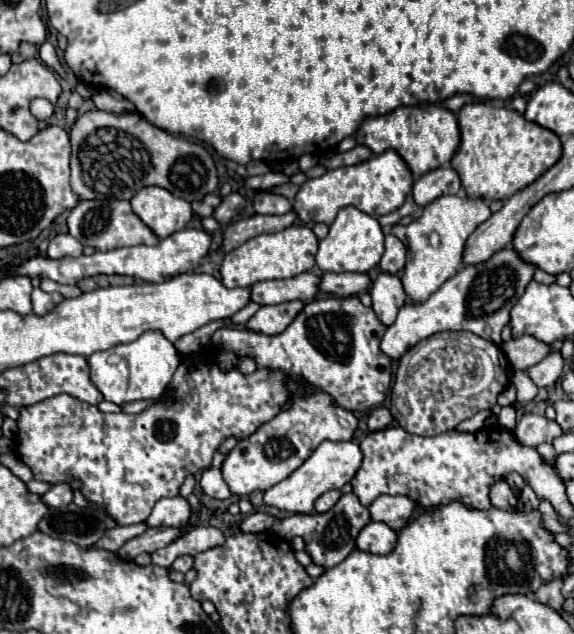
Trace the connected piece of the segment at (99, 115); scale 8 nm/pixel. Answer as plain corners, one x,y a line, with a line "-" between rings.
100,109
86,111
78,115
70,129
70,141
72,189
82,199
132,199
142,187
158,185
174,197
192,203
218,187
216,165
202,145
170,135
138,113
112,115

